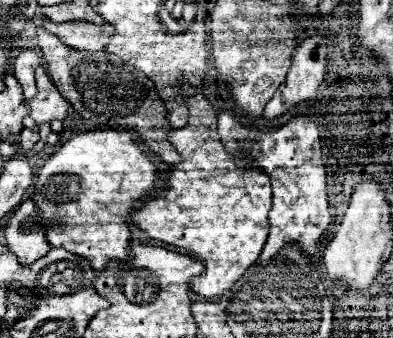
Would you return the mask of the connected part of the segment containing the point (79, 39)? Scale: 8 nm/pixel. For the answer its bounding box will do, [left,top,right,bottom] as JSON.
[42,16,112,52]

